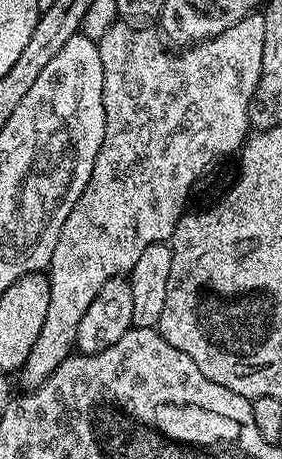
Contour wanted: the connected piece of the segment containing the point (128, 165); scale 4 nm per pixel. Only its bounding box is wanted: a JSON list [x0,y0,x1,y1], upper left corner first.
[18,16,266,390]

